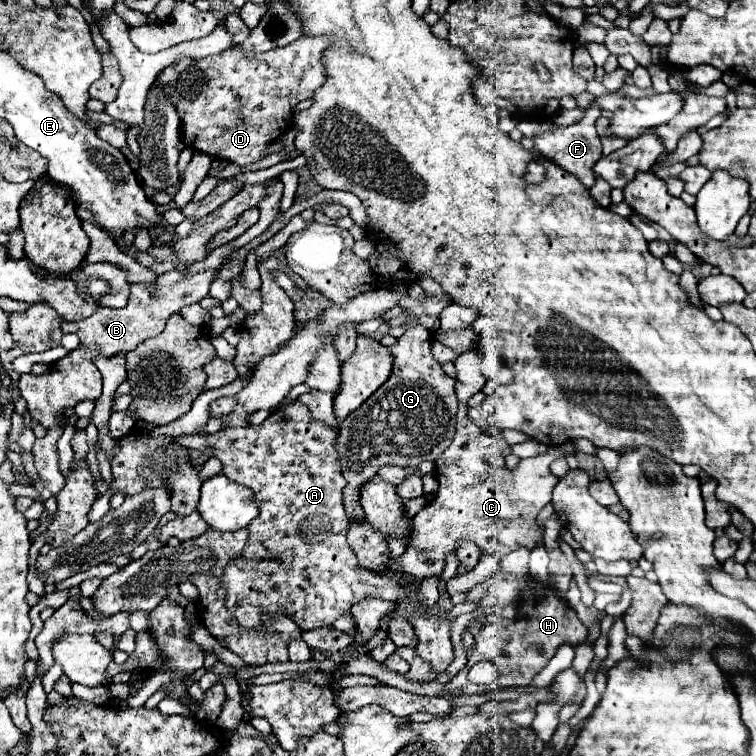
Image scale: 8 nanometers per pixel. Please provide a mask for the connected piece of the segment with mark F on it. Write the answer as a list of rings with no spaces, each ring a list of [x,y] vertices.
[[[592,104],[590,110],[584,114],[584,118],[578,122],[578,124],[572,124],[572,126],[566,126],[566,128],[560,128],[560,130],[546,130],[542,132],[542,124],[540,122],[528,122],[528,120],[522,120],[518,122],[518,130],[528,136],[528,138],[534,138],[536,140],[536,146],[534,150],[542,152],[544,156],[548,156],[550,160],[556,160],[558,166],[562,166],[564,170],[568,170],[570,174],[574,174],[586,188],[592,188],[594,186],[594,172],[592,172],[592,166],[600,160],[600,154],[602,154],[602,142],[600,142],[600,136],[596,134],[596,120],[600,118],[602,114],[602,108]]]

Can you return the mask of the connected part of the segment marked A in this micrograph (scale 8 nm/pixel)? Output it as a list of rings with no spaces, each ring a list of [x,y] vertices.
[[[296,400],[294,404],[290,406],[278,406],[260,426],[248,426],[248,428],[234,428],[234,430],[226,430],[226,432],[216,432],[212,436],[202,436],[202,434],[182,434],[182,436],[174,436],[172,440],[176,444],[180,444],[182,448],[204,448],[204,446],[212,446],[216,450],[216,458],[224,464],[224,476],[232,478],[234,482],[240,482],[248,488],[252,488],[254,496],[256,496],[256,502],[258,502],[258,508],[260,508],[260,514],[256,516],[256,520],[252,520],[252,524],[248,526],[248,542],[240,554],[240,562],[236,564],[228,564],[224,568],[224,574],[222,574],[222,586],[226,590],[226,608],[232,612],[232,616],[238,620],[240,626],[244,628],[252,628],[252,630],[260,630],[260,626],[270,620],[274,614],[280,614],[280,616],[286,616],[290,618],[292,622],[298,624],[300,630],[314,630],[314,628],[322,628],[322,626],[330,626],[334,624],[336,618],[340,618],[344,612],[348,612],[356,602],[368,598],[368,596],[376,596],[376,598],[382,598],[382,600],[406,600],[410,596],[410,590],[412,590],[412,598],[416,594],[416,584],[412,586],[402,586],[402,582],[398,578],[394,578],[390,572],[386,574],[376,574],[376,572],[368,572],[366,568],[360,568],[354,552],[350,550],[350,546],[346,544],[346,530],[348,530],[348,516],[346,516],[346,510],[344,510],[344,504],[342,504],[342,490],[346,486],[346,480],[342,478],[342,472],[340,472],[340,462],[338,462],[338,454],[336,454],[336,430],[330,428],[328,424],[324,422],[318,422],[310,416],[310,412]]]

